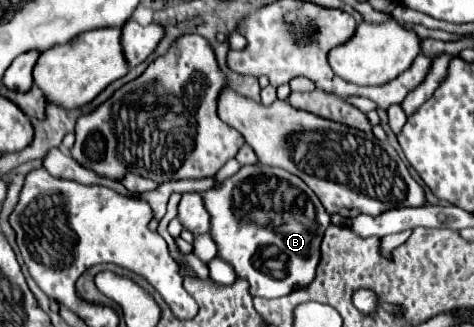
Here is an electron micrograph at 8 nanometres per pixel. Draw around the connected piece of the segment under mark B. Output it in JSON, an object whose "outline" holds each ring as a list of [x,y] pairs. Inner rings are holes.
{"outline":[[[263,164],[241,166],[235,176],[219,188],[203,192],[211,214],[211,236],[217,242],[219,256],[227,260],[239,278],[251,284],[251,296],[281,298],[309,286],[321,260],[321,240],[331,216],[305,186],[301,178],[281,168]]]}

